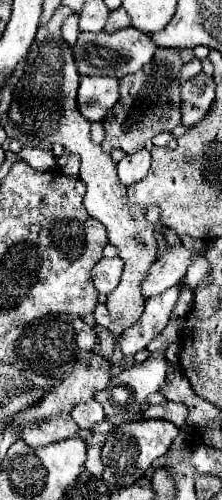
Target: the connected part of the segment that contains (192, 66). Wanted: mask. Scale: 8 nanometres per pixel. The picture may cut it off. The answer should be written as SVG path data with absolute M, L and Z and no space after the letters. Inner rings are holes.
M194 58L191 62L185 64L180 72L180 84L185 83L195 75L197 75L202 69L202 61Z

